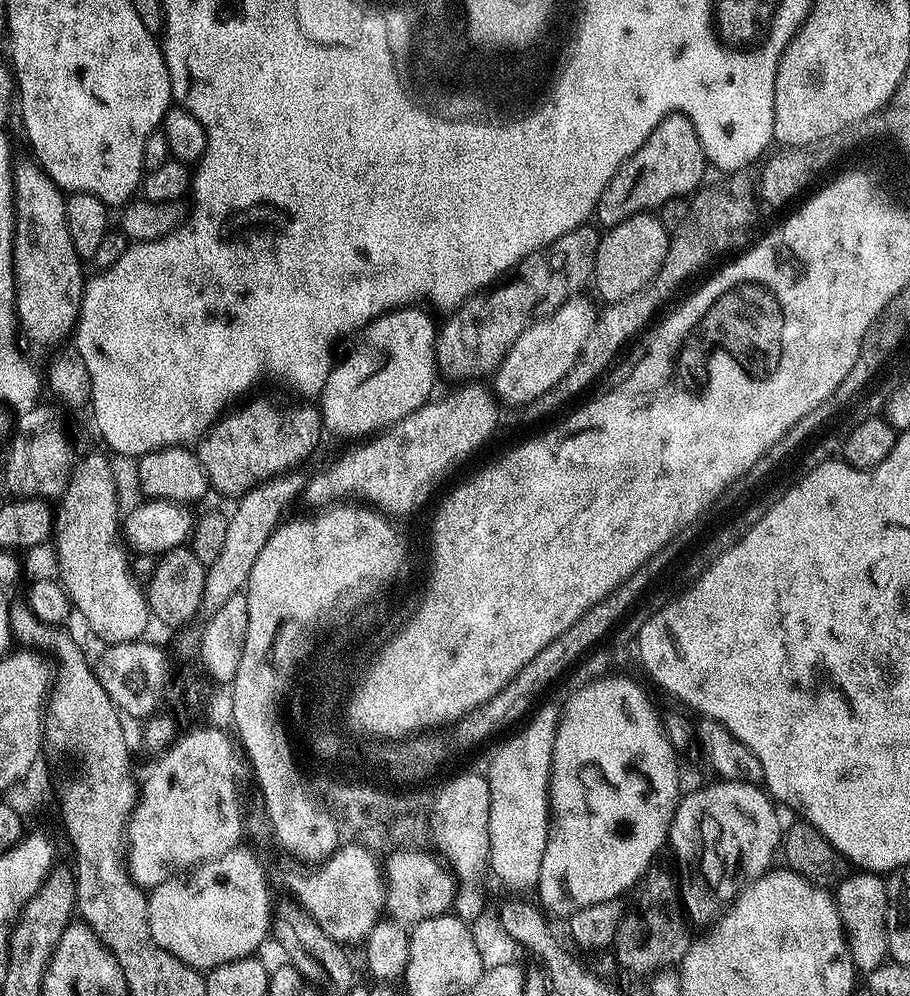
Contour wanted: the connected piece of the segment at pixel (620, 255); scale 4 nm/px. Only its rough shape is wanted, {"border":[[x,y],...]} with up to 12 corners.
{"border":[[639,212],[600,237],[594,288],[609,305],[645,288],[669,229]]}

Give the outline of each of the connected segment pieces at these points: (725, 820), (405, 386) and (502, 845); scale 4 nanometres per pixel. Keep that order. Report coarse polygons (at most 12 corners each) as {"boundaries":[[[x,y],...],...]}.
{"boundaries":[[[717,779],[677,803],[716,816],[724,848],[758,879],[782,848],[777,805],[760,784]],[[420,306],[360,329],[318,397],[368,438],[429,403],[438,324]],[[561,709],[492,756],[488,863],[536,888],[550,827]]]}

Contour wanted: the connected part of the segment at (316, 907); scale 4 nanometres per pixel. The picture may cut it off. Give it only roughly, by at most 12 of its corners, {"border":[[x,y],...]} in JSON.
{"border":[[358,842],[313,865],[279,851],[273,895],[287,891],[320,931],[359,945],[354,924],[384,868]]}

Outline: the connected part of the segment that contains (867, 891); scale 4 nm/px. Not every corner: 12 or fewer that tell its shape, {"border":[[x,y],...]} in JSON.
{"border":[[857,871],[834,899],[856,971],[889,959],[885,877]]}

